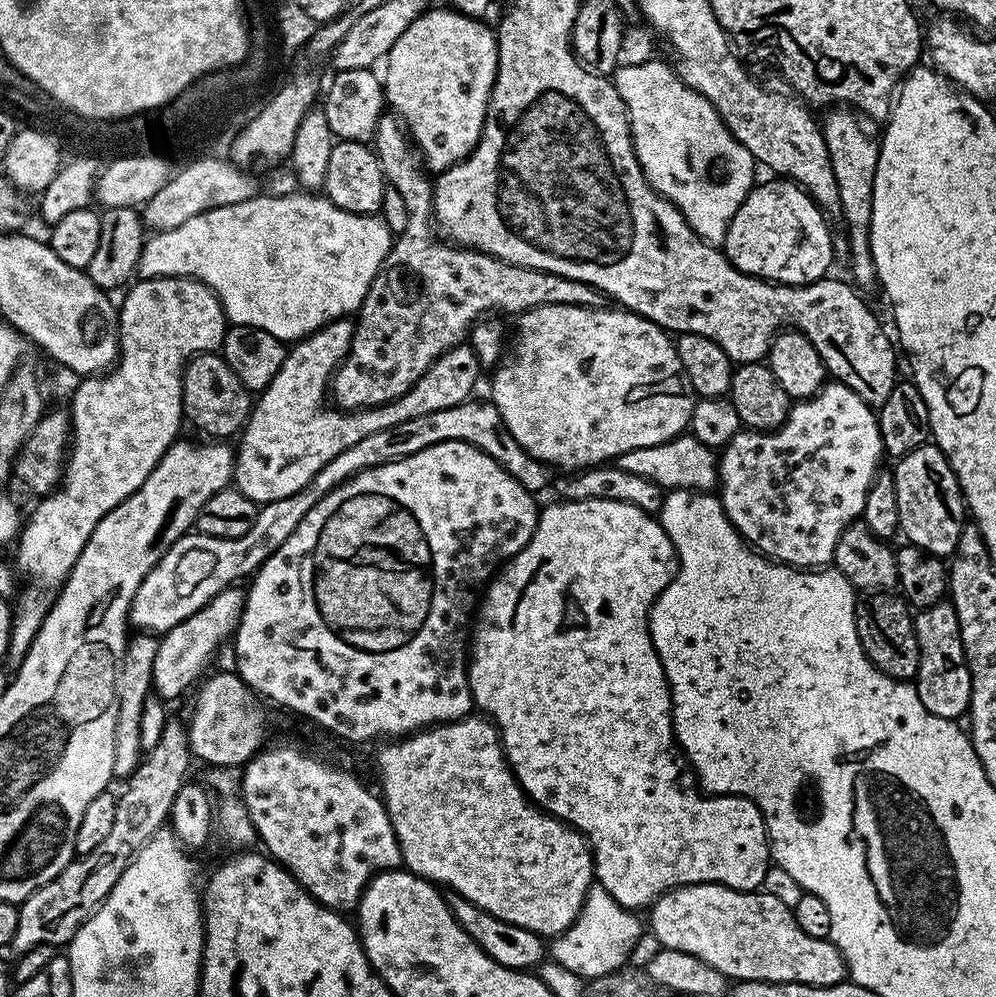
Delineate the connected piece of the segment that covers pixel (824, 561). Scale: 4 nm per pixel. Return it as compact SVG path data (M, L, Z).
M828 382L815 396L793 403L792 410L788 413L788 419L779 430L771 432L742 430L722 449L718 456L718 499L724 506L724 513L728 515L728 520L736 527L741 538L747 540L761 556L775 560L778 564L788 564L792 568L820 570L835 561L836 547L842 534L851 524L857 523L863 517L872 484L875 483L882 468L880 459L885 459L885 456L880 422L873 405L868 404L858 394L854 394L854 390L850 390L846 385L839 382Z

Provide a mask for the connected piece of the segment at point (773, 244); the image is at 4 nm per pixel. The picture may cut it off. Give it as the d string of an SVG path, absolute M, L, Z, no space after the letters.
M784 178L773 181L773 184L757 183L734 214L724 236L724 255L747 276L777 284L803 286L825 279L832 264L829 221L799 184Z

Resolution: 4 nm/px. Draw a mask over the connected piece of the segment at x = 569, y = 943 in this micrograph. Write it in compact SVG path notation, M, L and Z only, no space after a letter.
M593 883L578 918L567 930L555 937L557 962L566 971L584 976L585 981L621 971L640 940L640 920L636 916L639 915L633 909L614 902L614 898L610 898L610 894L600 883Z

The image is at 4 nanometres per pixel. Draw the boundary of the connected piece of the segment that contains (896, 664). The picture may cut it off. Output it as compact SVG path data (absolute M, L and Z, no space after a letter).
M872 594L861 599L856 606L856 629L866 658L870 658L879 672L895 680L915 681L920 665L920 647L914 612L899 595Z

